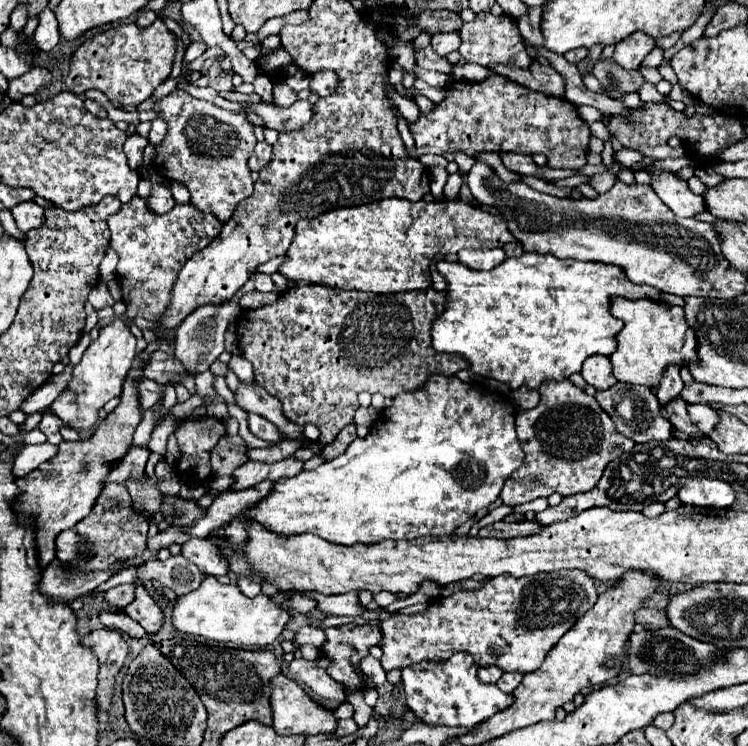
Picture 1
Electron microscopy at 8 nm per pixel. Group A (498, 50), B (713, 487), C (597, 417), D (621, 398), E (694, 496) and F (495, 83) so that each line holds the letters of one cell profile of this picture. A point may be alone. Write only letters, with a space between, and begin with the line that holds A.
A
B E
C
D
F

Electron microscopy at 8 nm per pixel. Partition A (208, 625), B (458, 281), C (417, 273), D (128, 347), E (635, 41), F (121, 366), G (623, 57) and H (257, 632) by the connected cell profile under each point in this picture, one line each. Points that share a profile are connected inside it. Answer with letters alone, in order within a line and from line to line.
A H
B
C
D F
E G

